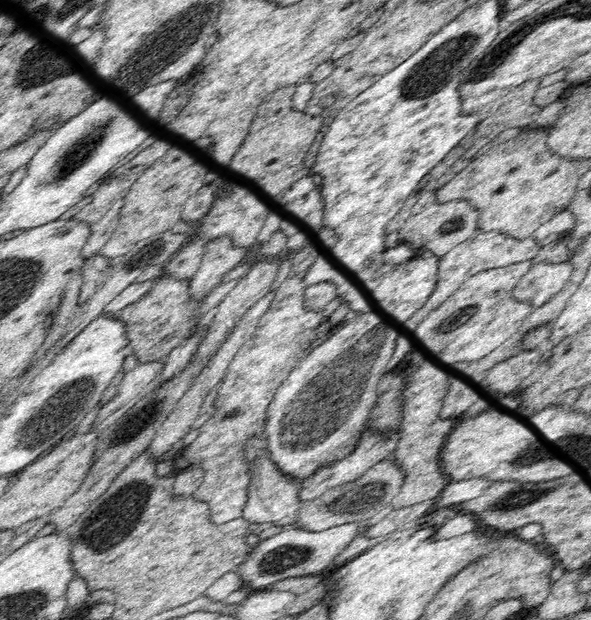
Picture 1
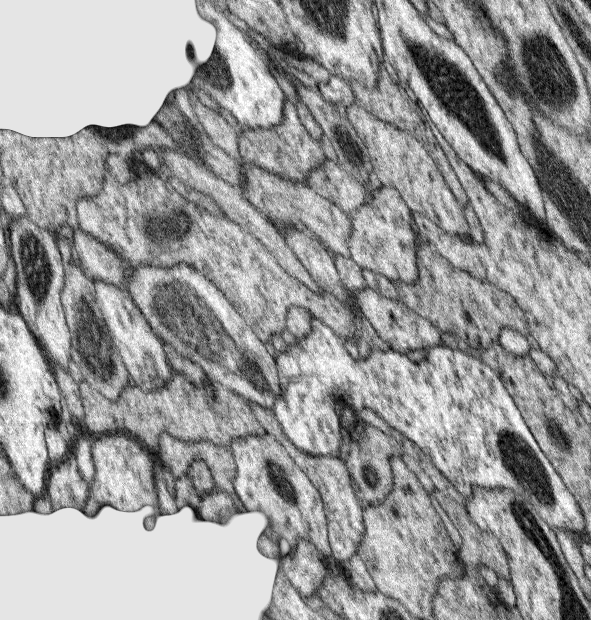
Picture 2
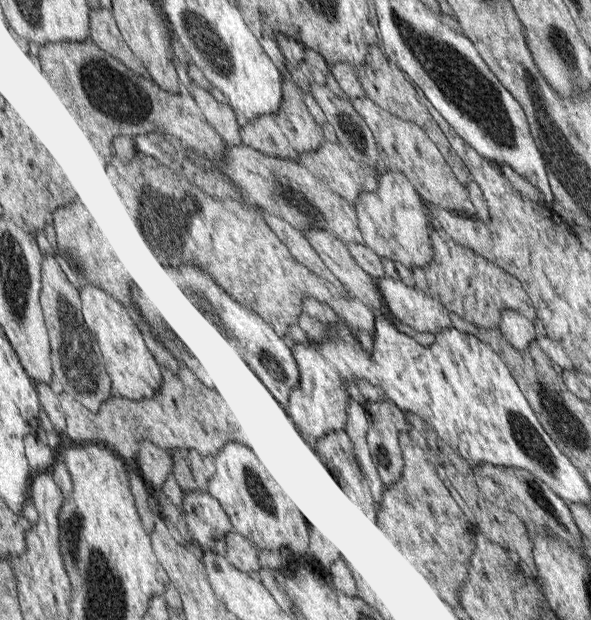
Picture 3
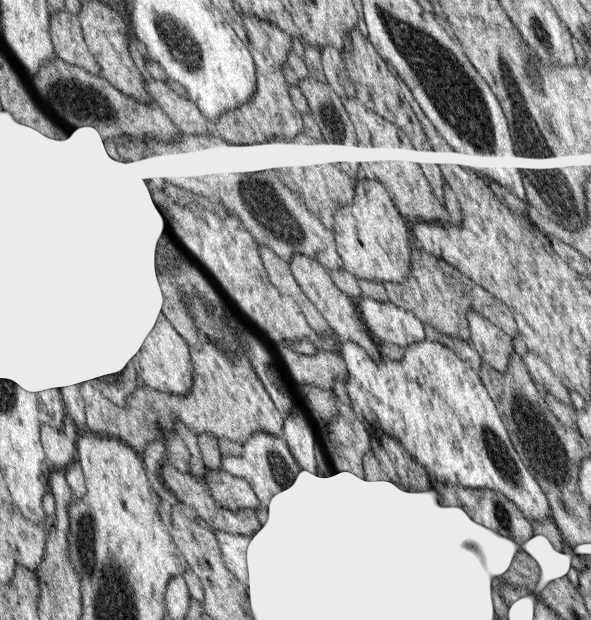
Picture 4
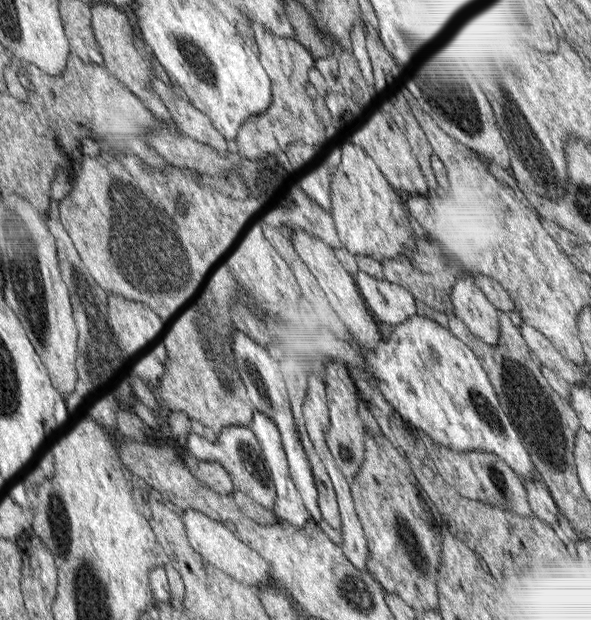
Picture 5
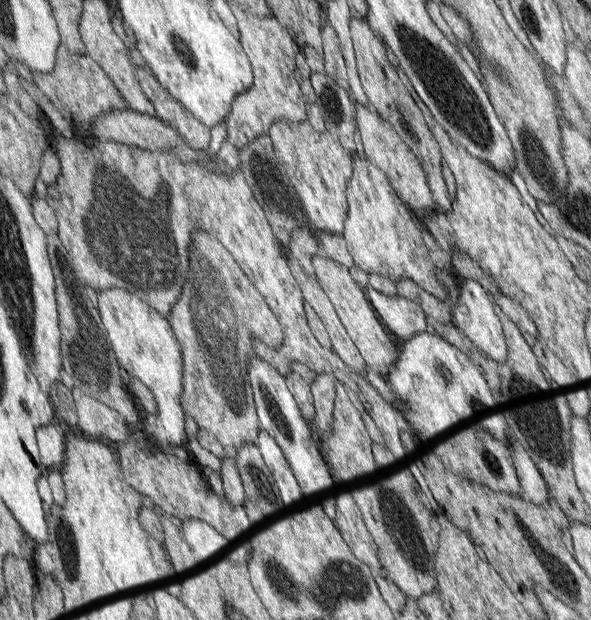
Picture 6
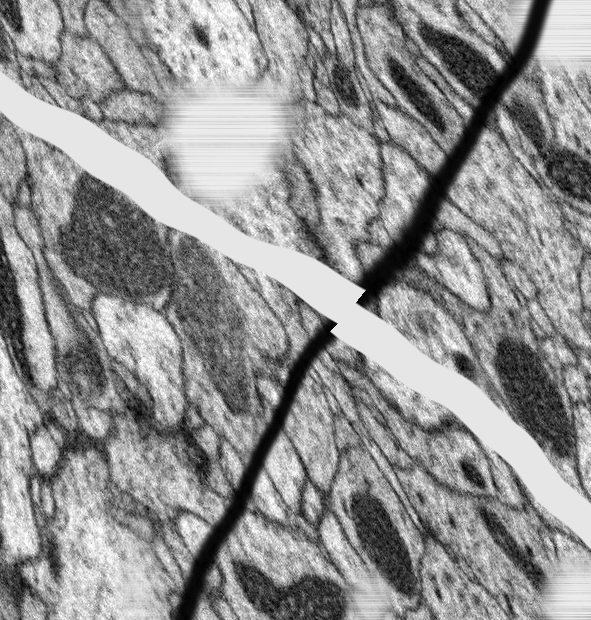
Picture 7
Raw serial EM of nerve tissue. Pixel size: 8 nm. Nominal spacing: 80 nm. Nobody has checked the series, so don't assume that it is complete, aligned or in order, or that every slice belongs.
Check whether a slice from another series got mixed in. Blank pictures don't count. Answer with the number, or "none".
none

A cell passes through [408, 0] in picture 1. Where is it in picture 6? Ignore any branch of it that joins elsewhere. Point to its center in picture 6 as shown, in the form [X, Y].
[536, 412]

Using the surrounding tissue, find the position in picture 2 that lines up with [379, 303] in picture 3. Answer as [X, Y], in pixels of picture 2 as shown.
[362, 316]

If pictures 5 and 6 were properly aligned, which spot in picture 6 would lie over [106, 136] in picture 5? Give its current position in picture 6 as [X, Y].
[100, 132]

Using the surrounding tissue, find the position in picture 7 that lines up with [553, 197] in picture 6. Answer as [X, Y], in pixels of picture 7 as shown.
[553, 163]

